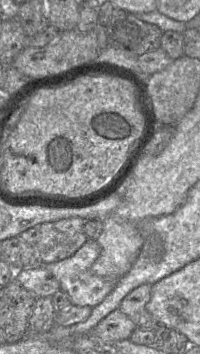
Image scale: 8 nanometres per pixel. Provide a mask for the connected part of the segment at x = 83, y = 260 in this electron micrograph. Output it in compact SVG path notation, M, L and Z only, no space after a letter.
M87 240L72 256L53 263L38 265L47 269L68 293L76 306L94 307L114 289L120 278L106 278L94 274L92 265L100 254L96 240Z

